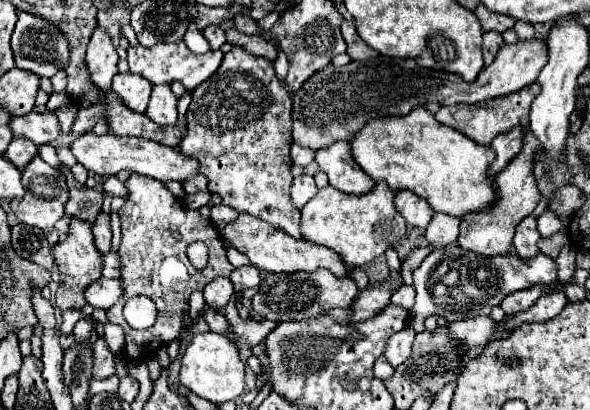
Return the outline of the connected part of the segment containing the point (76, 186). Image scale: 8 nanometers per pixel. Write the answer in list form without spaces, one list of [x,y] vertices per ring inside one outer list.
[[[61,167],[67,185],[69,185],[69,201],[65,205],[65,211],[71,217],[83,219],[87,223],[95,223],[97,215],[101,213],[101,205],[103,205],[103,195],[97,189],[89,189],[87,185],[81,185],[69,167]]]

